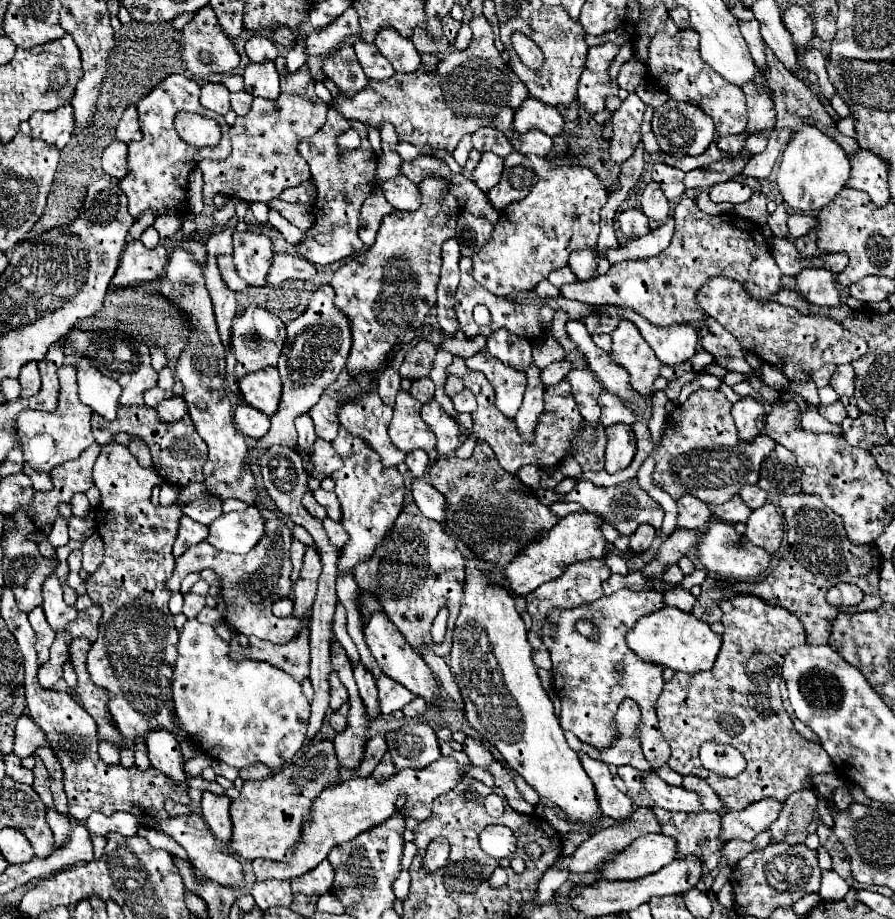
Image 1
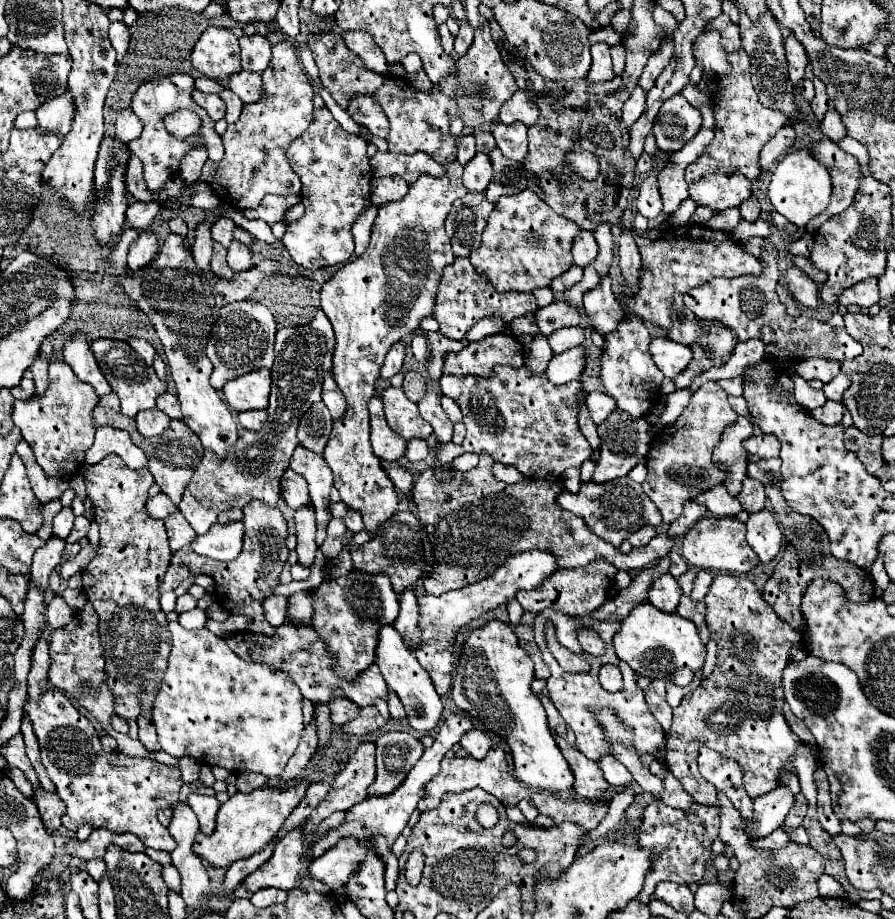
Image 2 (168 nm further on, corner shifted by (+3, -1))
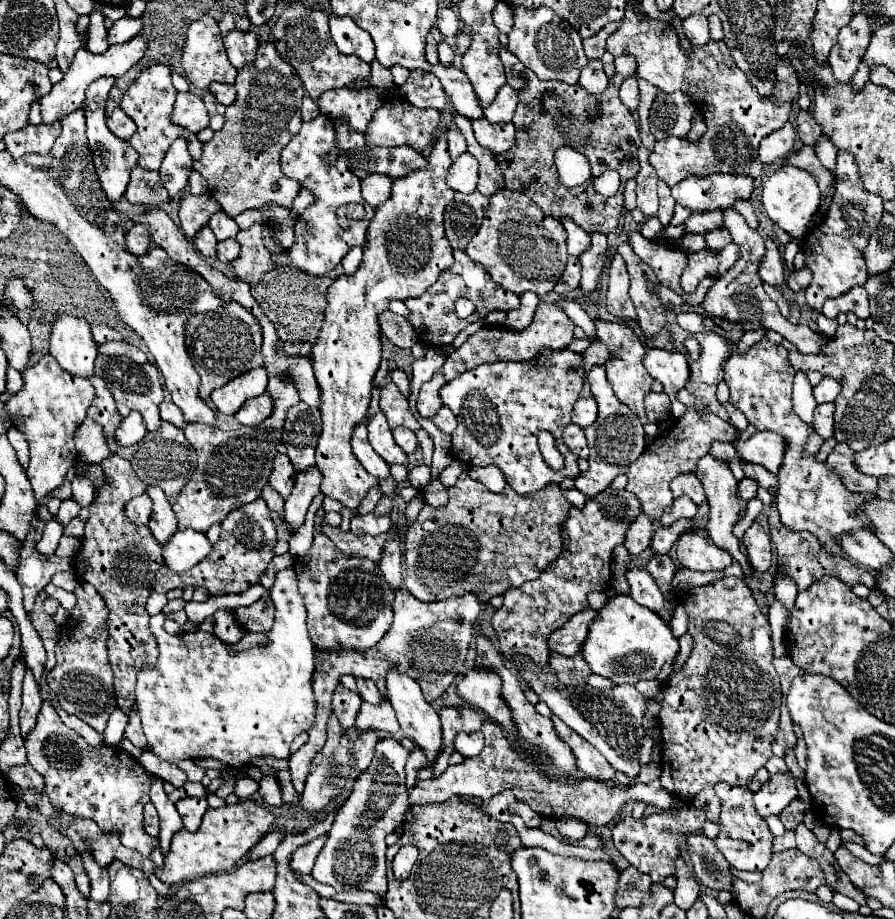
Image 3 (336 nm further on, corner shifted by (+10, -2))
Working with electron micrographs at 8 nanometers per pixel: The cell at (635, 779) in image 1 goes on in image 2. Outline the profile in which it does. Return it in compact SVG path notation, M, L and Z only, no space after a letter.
M606 754L604 758L600 758L598 766L604 772L604 778L606 778L606 782L610 786L622 786L624 788L624 786L628 786L632 782L630 772L614 756L610 756L610 754Z

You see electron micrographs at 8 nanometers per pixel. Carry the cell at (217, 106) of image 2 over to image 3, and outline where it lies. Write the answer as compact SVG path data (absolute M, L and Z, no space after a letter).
M177 93L175 109L173 109L173 119L181 127L199 133L209 125L209 115L203 99L193 93Z

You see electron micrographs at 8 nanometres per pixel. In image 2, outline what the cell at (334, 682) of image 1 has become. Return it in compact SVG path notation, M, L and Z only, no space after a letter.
M334 698L328 702L328 706L332 710L332 722L336 726L342 726L342 724L354 720L358 716L358 710L360 710L358 706L354 706L354 702L350 702L346 698Z

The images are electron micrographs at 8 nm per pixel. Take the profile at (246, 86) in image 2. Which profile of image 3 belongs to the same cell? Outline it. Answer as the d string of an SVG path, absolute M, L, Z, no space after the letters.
M211 83L211 89L209 89L223 105L231 105L237 97L237 89L235 85L229 85L229 83Z

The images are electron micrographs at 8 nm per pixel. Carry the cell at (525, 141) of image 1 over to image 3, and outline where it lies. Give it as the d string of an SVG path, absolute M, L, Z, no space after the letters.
M485 117L473 121L475 139L493 153L505 153L515 145L515 127L513 123L489 123Z

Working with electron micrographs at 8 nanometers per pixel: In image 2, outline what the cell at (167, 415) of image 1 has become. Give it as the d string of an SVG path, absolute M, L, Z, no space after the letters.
M140 410L136 414L136 428L144 438L160 436L170 426L170 418L162 410Z

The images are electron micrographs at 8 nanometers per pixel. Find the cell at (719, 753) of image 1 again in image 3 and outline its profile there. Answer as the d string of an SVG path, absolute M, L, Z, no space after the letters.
M717 783L715 793L721 799L721 827L715 837L715 845L725 859L741 871L763 871L771 859L773 835L767 823L757 815L753 805L753 793L743 787L731 787L729 783Z

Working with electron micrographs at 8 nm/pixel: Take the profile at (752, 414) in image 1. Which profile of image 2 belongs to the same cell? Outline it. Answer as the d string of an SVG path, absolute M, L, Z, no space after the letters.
M744 416L738 418L736 424L728 426L722 432L722 438L718 446L714 448L714 464L728 472L730 476L724 480L724 486L728 488L730 496L736 496L742 488L742 480L746 478L746 450L742 448L742 442L752 436L752 422Z

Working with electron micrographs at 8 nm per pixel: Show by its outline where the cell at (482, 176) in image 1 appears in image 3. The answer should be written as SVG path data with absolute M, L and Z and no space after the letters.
M471 153L459 155L447 175L447 185L461 193L471 193L477 189L477 163Z

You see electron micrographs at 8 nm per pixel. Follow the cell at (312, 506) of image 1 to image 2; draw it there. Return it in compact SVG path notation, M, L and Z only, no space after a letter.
M286 470L282 474L282 498L284 502L290 506L290 508L302 508L302 506L308 506L310 504L310 496L308 496L308 490L306 490L306 480L296 474L294 470Z

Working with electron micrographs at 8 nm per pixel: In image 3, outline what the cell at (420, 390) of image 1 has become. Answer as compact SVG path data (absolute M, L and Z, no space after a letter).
M393 369L393 371L391 371L391 381L399 387L399 391L401 391L403 397L409 397L411 387L409 387L409 377L405 375L405 371L401 371L401 369Z

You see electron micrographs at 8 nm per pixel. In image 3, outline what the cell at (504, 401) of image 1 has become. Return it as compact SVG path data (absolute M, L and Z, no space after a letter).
M541 303L535 311L533 323L523 329L521 333L513 333L503 325L493 325L493 327L483 327L481 331L477 331L475 335L471 335L459 349L455 349L453 353L447 355L443 367L427 381L423 383L421 391L419 391L419 399L417 399L417 411L421 417L433 419L437 415L437 411L443 407L441 397L439 397L439 389L449 383L453 377L481 365L481 363L495 363L495 361L527 361L533 359L543 347L553 347L553 349L565 349L569 345L569 341L573 339L573 329L575 323L567 317L567 313L555 305L555 303Z

